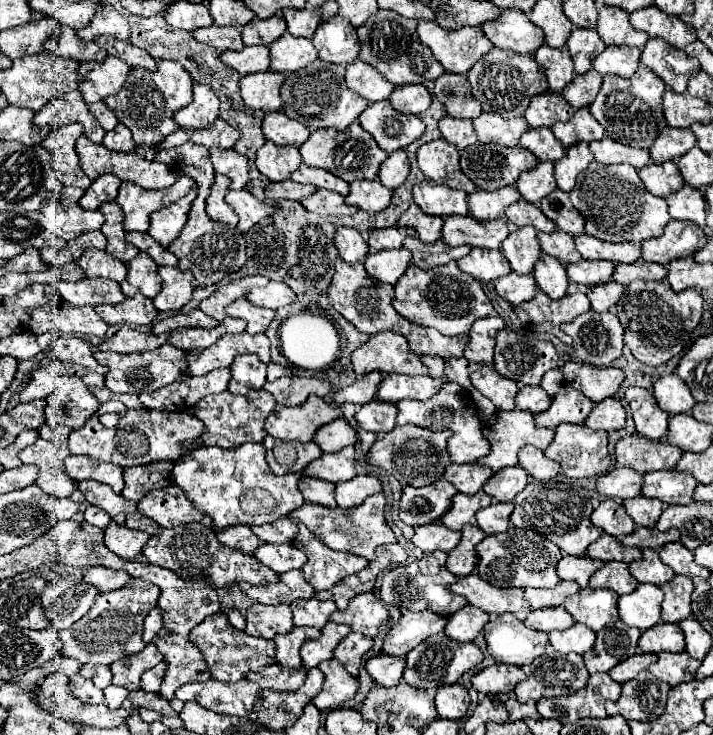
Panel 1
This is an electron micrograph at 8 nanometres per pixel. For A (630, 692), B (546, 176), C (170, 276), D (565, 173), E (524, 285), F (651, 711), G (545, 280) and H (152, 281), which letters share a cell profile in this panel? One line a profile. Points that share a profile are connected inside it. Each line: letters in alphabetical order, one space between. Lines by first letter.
A F
B
C
D
E
G
H

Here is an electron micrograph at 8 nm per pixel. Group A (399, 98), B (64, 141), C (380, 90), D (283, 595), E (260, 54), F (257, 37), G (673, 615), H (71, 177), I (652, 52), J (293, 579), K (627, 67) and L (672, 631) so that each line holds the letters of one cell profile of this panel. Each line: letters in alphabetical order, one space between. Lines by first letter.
A
B H
C
D J
E
F
G
I
K
L

